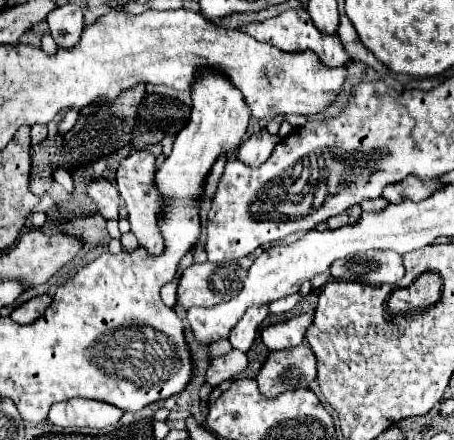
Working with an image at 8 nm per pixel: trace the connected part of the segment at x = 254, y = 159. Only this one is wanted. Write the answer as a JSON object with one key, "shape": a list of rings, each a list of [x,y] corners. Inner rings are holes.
{"shape":[[[260,129],[258,133],[254,133],[248,141],[244,141],[244,143],[240,145],[238,157],[240,157],[244,163],[256,167],[256,165],[264,163],[264,161],[270,157],[270,153],[272,153],[272,149],[274,149],[274,145],[276,145],[278,141],[280,141],[278,135],[270,135],[266,129]]]}

